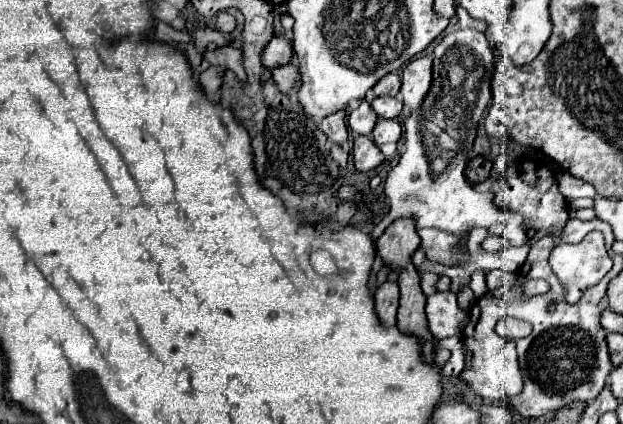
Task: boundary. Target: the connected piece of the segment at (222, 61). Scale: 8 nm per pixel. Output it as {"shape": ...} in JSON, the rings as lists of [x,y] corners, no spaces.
{"shape":[[[218,47],[218,51],[206,51],[206,61],[210,65],[226,65],[230,71],[236,73],[236,77],[244,83],[248,81],[246,79],[246,73],[242,69],[242,59],[240,59],[240,49],[238,47]]]}

